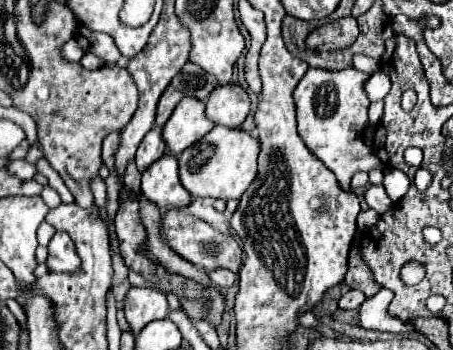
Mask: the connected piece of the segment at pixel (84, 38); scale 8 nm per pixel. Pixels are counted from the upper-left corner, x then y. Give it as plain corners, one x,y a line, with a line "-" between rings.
80,24
74,38
86,53
92,53
92,55
104,59
106,65
114,65
120,59
120,51
118,51
114,39
106,33
90,31

